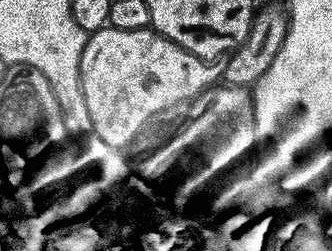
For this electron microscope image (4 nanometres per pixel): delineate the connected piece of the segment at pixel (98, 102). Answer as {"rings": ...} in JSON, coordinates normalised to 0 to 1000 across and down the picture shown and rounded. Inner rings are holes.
{"rings":[[[316,104],[274,131],[253,163],[241,235],[241,323],[247,375],[259,390],[259,438],[271,438],[277,526],[331,582],[364,598],[383,594],[383,574],[431,518],[434,490],[455,462],[470,462],[599,367],[623,371],[654,331],[648,319],[657,319],[648,251],[572,215],[572,199],[536,183],[455,108],[428,120],[355,120]]]}

